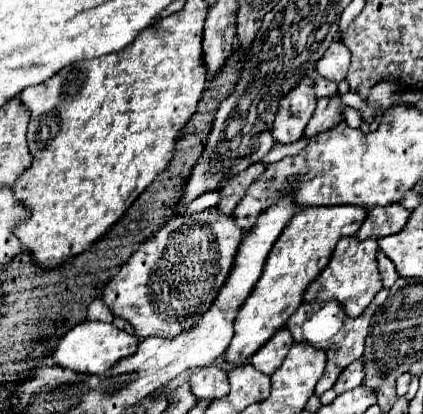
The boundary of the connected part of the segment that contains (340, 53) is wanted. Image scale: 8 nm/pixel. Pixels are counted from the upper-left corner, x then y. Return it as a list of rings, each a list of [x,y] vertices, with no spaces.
[[[334,39],[334,43],[330,43],[330,47],[322,55],[322,59],[316,63],[316,71],[322,77],[340,83],[340,81],[344,81],[344,77],[348,73],[348,65],[350,65],[348,47],[342,41]]]

